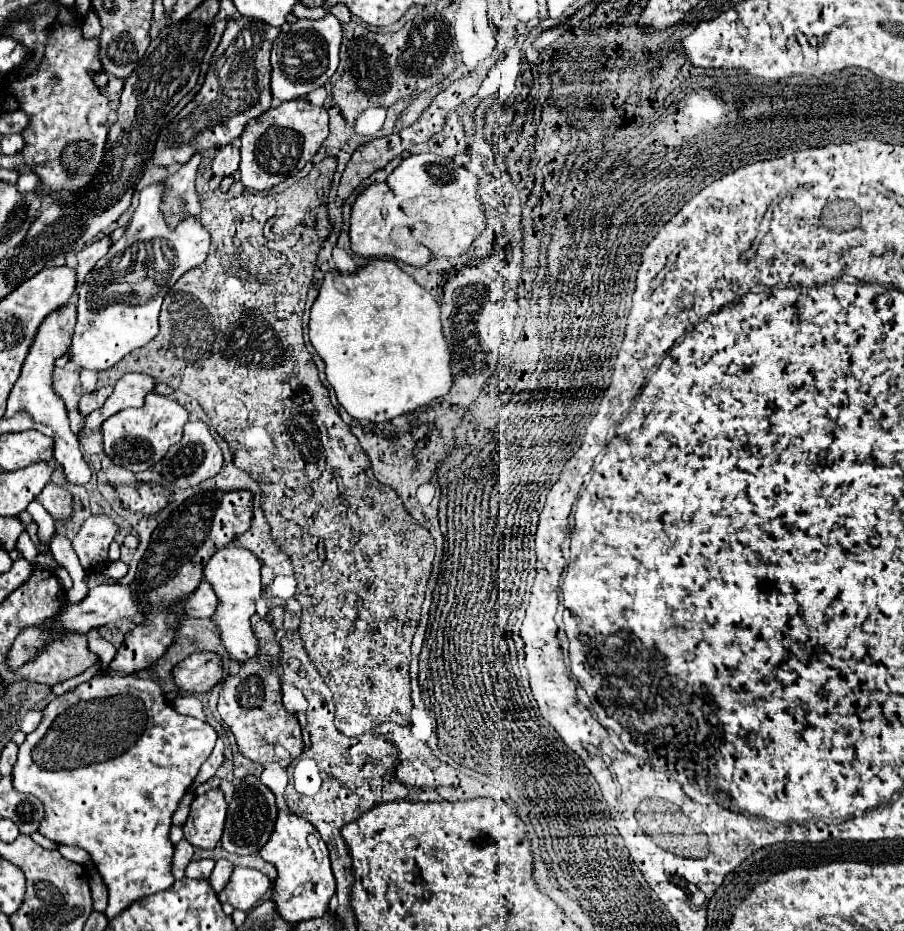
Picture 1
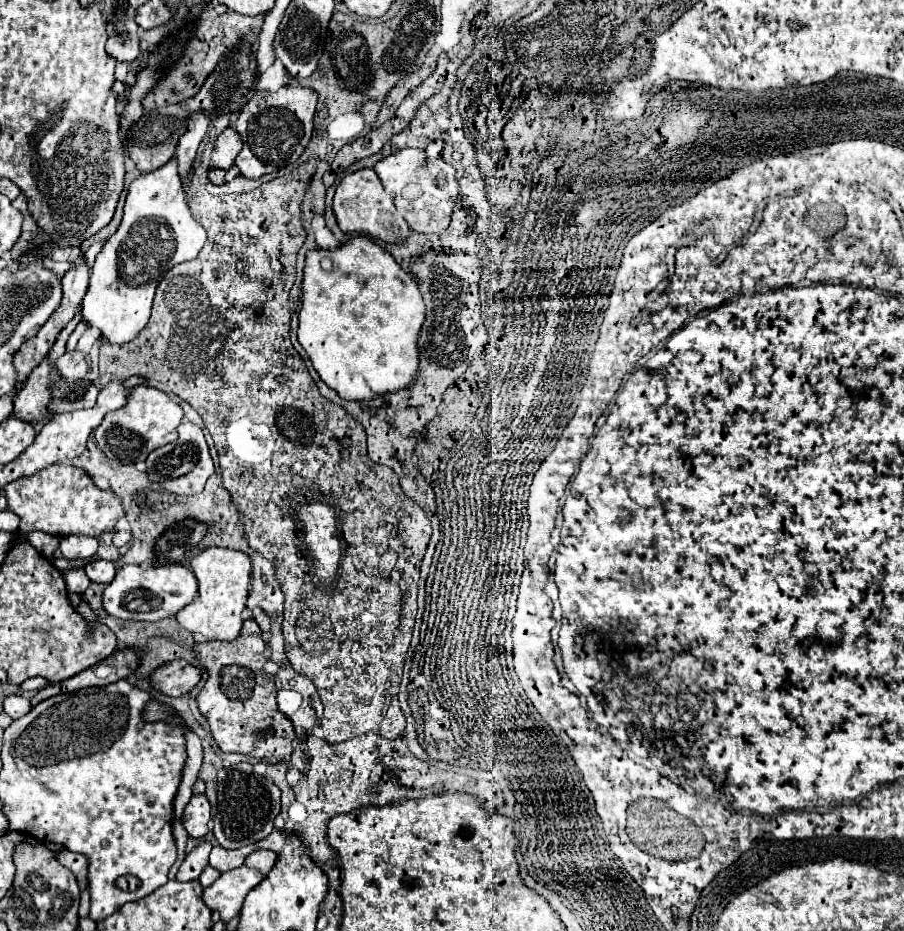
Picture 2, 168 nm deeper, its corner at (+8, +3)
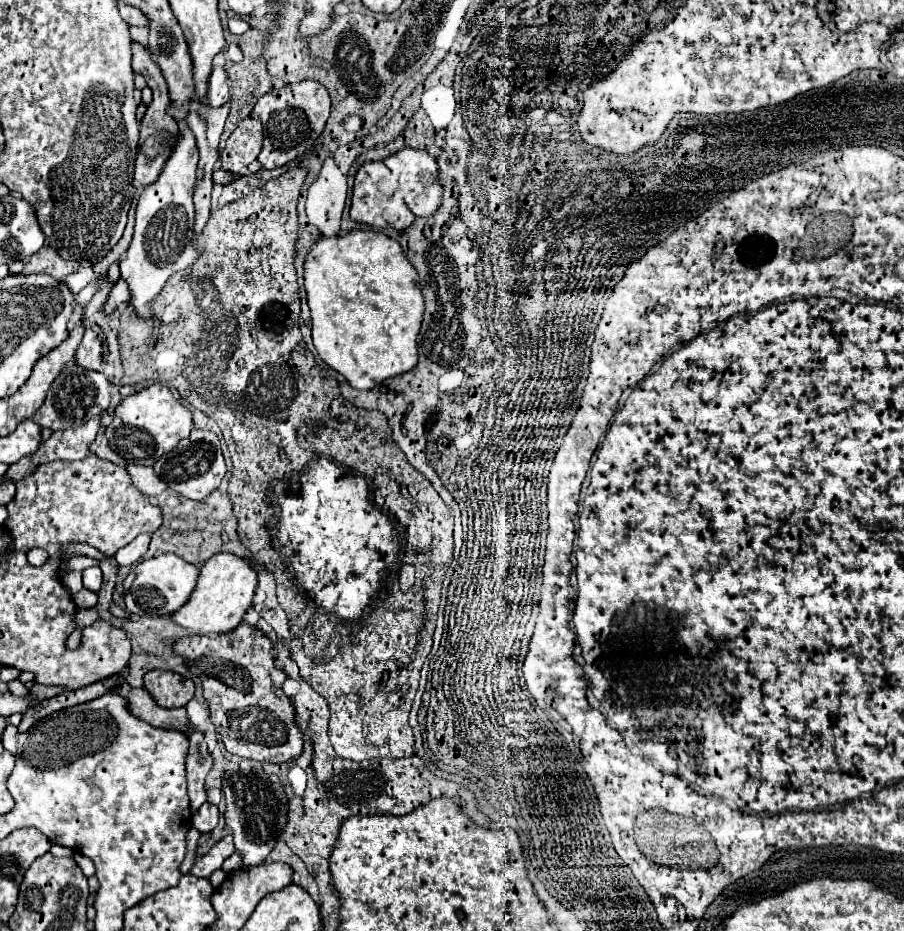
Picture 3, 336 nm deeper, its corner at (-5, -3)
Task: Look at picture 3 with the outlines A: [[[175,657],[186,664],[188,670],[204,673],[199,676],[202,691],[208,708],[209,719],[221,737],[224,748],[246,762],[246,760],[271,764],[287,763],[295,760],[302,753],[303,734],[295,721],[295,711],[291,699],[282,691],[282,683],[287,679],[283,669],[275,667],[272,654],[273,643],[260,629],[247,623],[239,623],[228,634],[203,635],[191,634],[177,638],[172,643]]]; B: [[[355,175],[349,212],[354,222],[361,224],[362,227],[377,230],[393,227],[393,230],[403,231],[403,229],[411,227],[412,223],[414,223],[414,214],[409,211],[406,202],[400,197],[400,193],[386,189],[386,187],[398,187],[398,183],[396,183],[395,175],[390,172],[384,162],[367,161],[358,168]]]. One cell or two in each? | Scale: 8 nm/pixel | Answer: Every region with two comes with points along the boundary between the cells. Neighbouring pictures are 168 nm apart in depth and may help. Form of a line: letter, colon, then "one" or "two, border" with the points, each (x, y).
A: one
B: one

